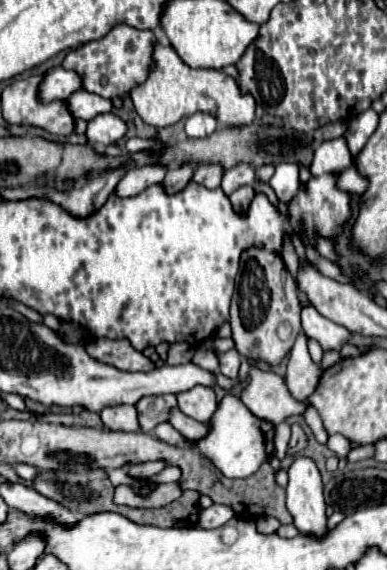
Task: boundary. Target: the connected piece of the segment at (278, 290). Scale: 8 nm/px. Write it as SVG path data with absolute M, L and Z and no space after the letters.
M247 249L241 269L235 279L235 295L231 301L231 331L239 355L251 361L277 365L291 351L295 337L301 331L301 305L297 285L285 269L281 257L265 249Z

